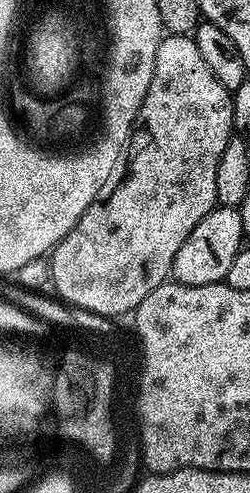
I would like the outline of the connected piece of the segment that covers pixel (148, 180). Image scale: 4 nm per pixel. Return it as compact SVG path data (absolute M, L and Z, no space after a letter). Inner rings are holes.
M162 36L159 51L155 51L155 69L151 71L151 85L147 87L147 99L143 99L143 107L139 107L137 123L133 127L127 146L128 157L130 156L129 170L126 171L125 178L113 190L111 190L112 188L108 190L109 198L106 201L98 199L93 202L91 207L87 207L87 211L81 216L79 223L75 223L73 230L54 247L47 261L51 289L54 289L52 292L66 305L97 312L99 316L119 319L124 313L125 316L132 314L137 305L143 303L143 299L147 299L147 295L151 295L151 291L155 291L155 287L164 285L170 280L175 255L179 255L179 247L183 247L187 235L191 235L191 231L195 231L197 224L217 205L215 167L219 167L219 155L223 155L223 147L227 147L229 138L234 136L234 133L233 93L225 89L223 83L219 83L219 79L215 79L215 75L211 75L211 67L207 67L207 63L203 63L192 36Z

